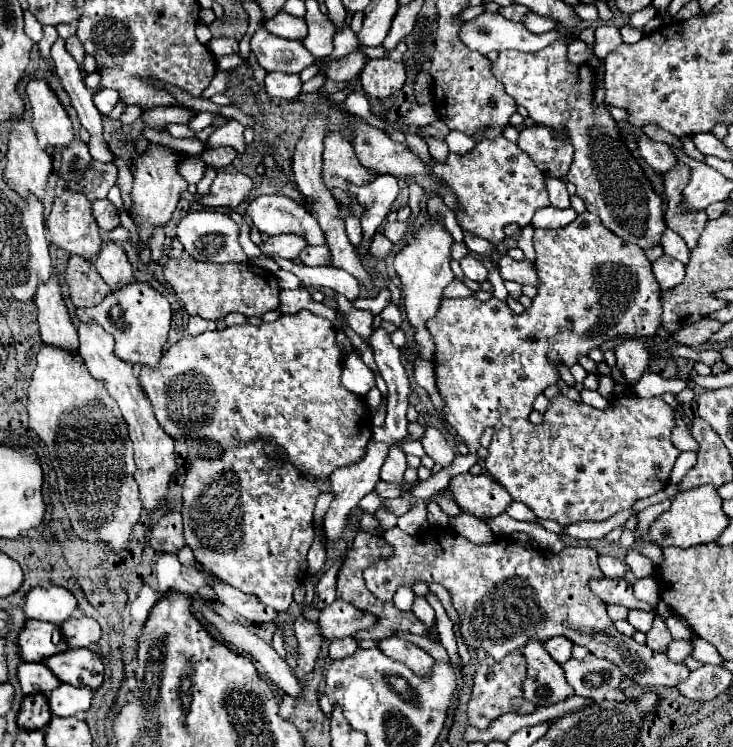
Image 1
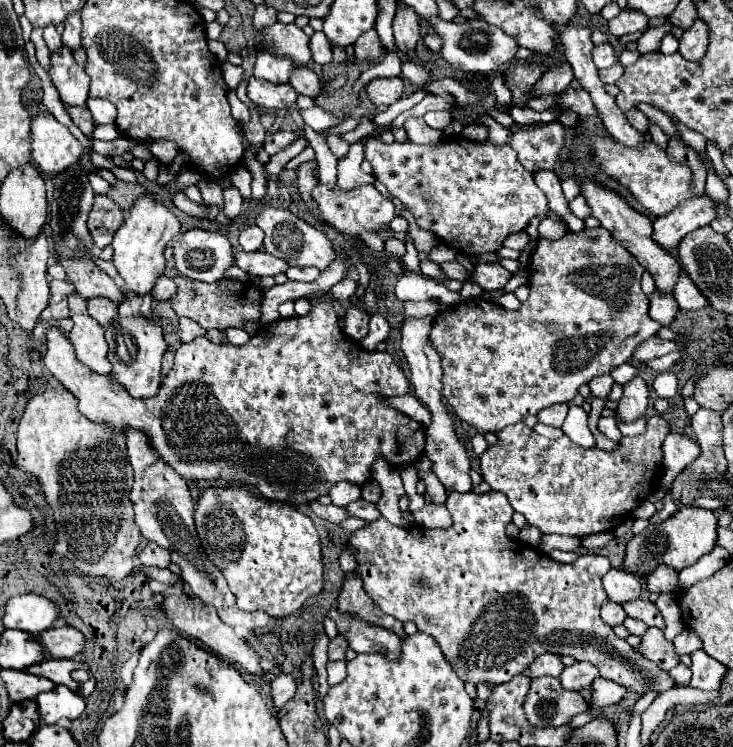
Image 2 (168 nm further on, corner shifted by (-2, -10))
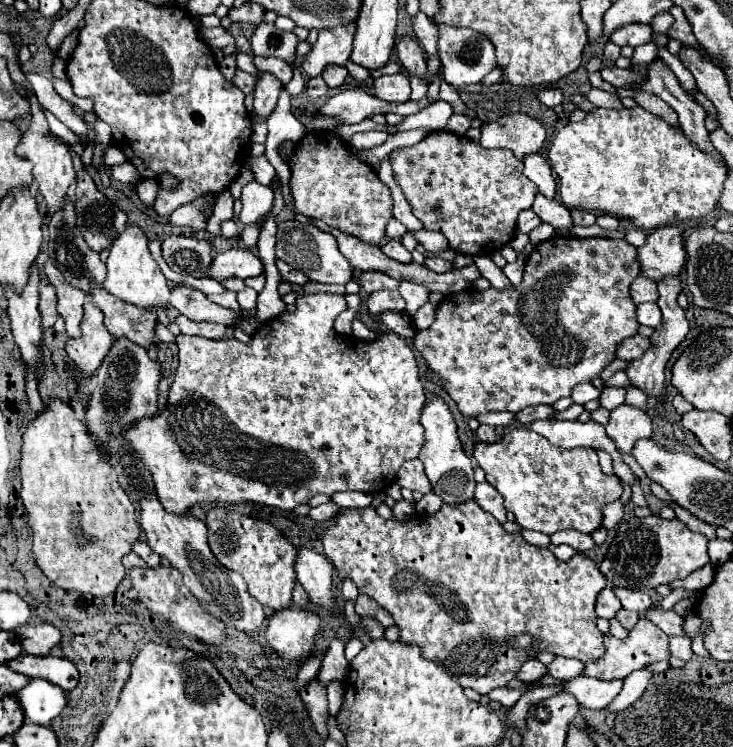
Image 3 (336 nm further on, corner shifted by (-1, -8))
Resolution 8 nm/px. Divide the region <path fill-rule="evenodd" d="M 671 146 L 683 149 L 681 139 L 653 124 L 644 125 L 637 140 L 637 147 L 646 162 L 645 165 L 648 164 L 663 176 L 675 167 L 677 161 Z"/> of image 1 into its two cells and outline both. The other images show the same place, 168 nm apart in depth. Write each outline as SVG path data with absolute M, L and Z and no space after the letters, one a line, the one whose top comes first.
M649 124L644 125L642 132L647 134L652 140L658 142L663 142L663 144L668 144L668 146L677 147L678 149L683 149L683 143L681 139L667 132L667 130L660 129L660 126Z
M642 132L638 137L637 147L640 156L646 162L645 165L648 164L654 171L661 172L663 176L675 167L677 157L668 144L652 140Z

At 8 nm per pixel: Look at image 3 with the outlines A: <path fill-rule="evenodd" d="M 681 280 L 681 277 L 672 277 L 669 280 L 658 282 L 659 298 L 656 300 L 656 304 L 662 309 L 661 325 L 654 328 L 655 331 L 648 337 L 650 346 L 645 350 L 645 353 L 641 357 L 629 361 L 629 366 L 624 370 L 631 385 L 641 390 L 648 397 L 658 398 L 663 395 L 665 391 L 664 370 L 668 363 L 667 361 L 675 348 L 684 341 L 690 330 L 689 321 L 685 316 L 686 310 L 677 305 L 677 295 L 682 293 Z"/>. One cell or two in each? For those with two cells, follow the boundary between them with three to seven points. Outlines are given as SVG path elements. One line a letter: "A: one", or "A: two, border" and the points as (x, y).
A: one

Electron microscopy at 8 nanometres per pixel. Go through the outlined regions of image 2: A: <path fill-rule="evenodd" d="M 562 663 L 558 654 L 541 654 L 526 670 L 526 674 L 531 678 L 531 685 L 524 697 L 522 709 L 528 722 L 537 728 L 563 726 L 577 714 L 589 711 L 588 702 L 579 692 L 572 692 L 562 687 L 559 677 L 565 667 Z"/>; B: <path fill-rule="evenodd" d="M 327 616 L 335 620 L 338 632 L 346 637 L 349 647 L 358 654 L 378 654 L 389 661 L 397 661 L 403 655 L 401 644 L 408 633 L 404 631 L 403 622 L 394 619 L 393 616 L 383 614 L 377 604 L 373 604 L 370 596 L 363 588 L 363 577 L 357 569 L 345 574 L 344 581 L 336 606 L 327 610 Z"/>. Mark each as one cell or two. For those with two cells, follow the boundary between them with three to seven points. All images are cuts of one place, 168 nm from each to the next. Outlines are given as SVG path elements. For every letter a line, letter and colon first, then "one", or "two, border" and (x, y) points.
A: two, border (558, 677), (540, 675), (531, 678)
B: two, border (335, 606), (342, 614), (349, 614), (365, 623), (390, 629), (403, 640)

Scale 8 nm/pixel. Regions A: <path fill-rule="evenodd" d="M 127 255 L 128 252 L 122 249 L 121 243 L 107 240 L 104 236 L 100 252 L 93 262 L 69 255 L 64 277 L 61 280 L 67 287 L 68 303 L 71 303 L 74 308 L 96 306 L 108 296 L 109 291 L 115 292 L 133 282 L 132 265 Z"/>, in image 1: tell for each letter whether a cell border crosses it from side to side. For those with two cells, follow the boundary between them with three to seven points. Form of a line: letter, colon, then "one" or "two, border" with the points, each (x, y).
A: two, border (93, 262), (97, 274), (109, 290)

